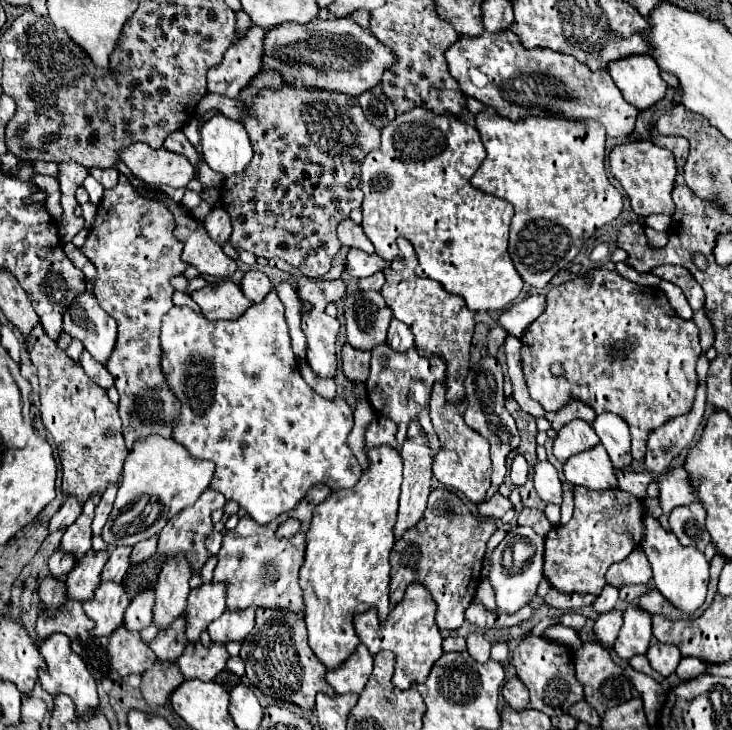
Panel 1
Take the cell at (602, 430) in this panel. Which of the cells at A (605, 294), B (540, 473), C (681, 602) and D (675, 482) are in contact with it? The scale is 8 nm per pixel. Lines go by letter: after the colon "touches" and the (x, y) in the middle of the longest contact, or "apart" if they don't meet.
A: touches (626, 425)
B: apart
C: apart
D: apart

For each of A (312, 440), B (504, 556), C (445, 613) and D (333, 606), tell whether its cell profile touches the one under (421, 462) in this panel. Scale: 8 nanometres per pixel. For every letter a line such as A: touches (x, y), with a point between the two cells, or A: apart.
A: apart
B: apart
C: touches (420, 518)
D: touches (400, 492)

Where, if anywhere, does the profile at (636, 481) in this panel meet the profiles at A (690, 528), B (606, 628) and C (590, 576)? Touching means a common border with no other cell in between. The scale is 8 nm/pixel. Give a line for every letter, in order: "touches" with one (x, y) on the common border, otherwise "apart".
A: apart
B: apart
C: touches (630, 493)

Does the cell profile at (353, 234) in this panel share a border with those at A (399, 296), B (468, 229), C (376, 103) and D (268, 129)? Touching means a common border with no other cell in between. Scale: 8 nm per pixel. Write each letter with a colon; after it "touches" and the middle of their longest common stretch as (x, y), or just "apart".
A: apart
B: touches (368, 237)
C: apart
D: touches (336, 230)

